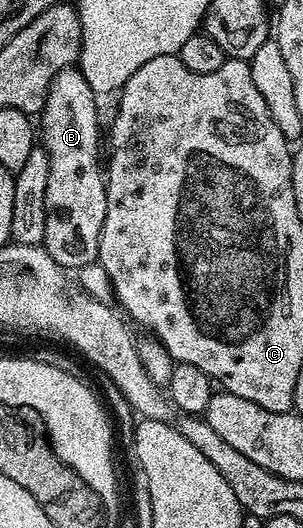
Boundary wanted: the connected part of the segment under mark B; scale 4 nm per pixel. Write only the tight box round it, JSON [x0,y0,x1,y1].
[38,66,106,269]

